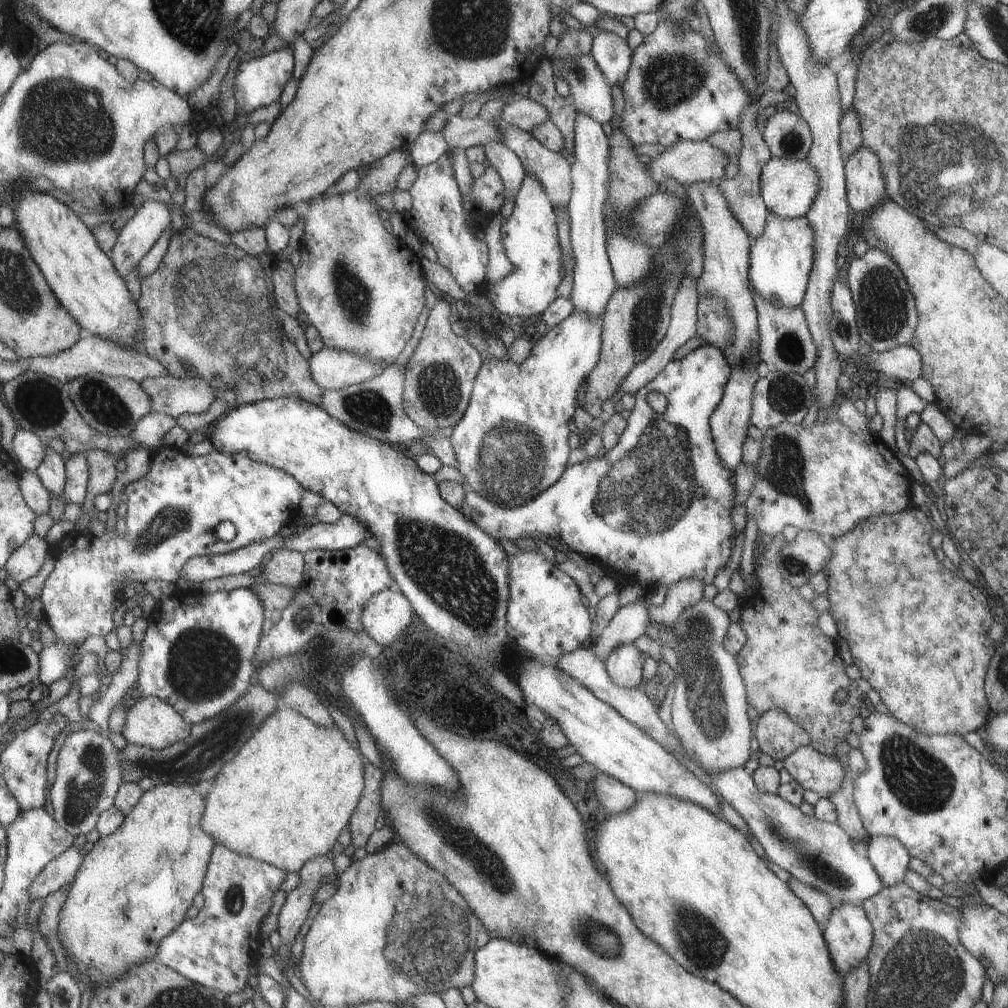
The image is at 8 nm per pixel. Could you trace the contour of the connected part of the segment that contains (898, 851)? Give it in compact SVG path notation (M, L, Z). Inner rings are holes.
M886 835L869 839L865 854L883 879L883 886L888 888L904 882L904 875L912 862L908 849L898 839Z

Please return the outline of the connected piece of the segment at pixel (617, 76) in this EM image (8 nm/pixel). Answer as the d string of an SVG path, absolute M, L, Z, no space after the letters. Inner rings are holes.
M600 31L594 38L591 55L610 85L623 84L630 69L632 50L616 33Z

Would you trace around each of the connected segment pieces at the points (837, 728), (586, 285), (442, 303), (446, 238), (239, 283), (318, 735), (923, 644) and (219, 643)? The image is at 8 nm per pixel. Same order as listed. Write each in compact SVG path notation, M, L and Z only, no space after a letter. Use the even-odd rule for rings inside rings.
M782 533L765 539L757 536L753 550L753 561L757 563L755 574L759 579L758 589L744 603L740 626L747 636L746 644L735 657L739 661L740 674L746 683L748 704L761 715L772 708L782 709L811 738L810 745L822 754L842 764L846 776L841 787L830 793L828 798L836 805L837 822L856 842L868 837L863 817L858 814L855 802L855 780L846 765L846 758L836 753L836 746L850 735L850 722L862 710L862 691L854 679L844 672L844 662L832 638L824 636L818 628L817 612L812 601L804 599L798 589L783 579L777 565L780 547L786 544ZM836 690L847 690L844 702L836 702Z
M579 112L575 118L574 164L572 164L573 193L567 214L569 215L570 238L575 258L573 288L570 300L576 312L584 313L590 319L603 314L608 299L617 289L617 282L606 250L604 220L605 202L608 198L608 179L610 176L609 137L602 125L589 114Z
M439 294L434 307L431 309L421 339L411 355L405 368L405 385L402 395L402 404L405 413L412 422L421 429L439 427L440 429L455 427L466 412L474 379L483 363L481 354L474 348L466 337L453 333L449 321L451 305Z
M450 151L442 154L433 163L420 167L418 177L409 191L413 198L413 205L409 210L410 216L412 216L410 224L416 228L417 235L423 242L429 242L433 246L437 252L437 262L442 264L444 268L448 268L463 291L472 296L478 290L478 286L485 282L489 263L489 248L487 242L478 239L467 225L464 196L454 176L453 158L450 156Z
M189 229L173 234L159 268L141 280L137 308L143 315L149 353L173 377L204 377L216 390L234 390L239 403L244 404L254 400L296 397L321 406L326 391L313 377L310 360L298 351L286 334L284 317L287 314L276 300L273 268L264 269L257 257L245 254L236 245L215 241Z
M280 705L263 723L252 733L249 741L237 750L232 760L221 766L219 773L214 777L213 789L205 796L201 826L215 840L216 845L228 847L238 854L279 867L283 871L299 872L300 869L316 855L325 855L340 836L340 832L349 824L350 817L360 800L364 788L364 765L366 759L357 746L349 744L338 727L321 727L314 721L306 718L302 713L292 707Z
M917 506L908 507L908 510L901 510L899 513L889 515L882 513L876 517L867 518L860 526L856 526L843 535L842 538L828 539L833 555L822 571L828 572L829 587L826 595L830 600L829 611L836 620L838 634L842 638L847 655L850 656L850 663L860 669L861 678L866 679L872 685L872 688L878 692L888 710L903 723L929 735L934 733L965 735L968 732L977 731L978 728L985 727L987 724L986 718L988 718L990 708L988 708L988 700L986 700L987 692L984 692L984 678L987 678L995 648L999 647L1000 644L1000 641L994 642L992 638L988 638L988 630L992 630L992 623L998 621L996 616L997 606L992 606L992 598L988 598L988 590L984 590L984 586L974 586L968 578L960 578L960 574L957 574L955 570L948 570L948 566L944 566L944 562L940 561L940 554L936 554L936 546L932 546L932 538L936 538L934 531L940 527L940 521L936 513L928 514ZM870 590L878 592L876 598L872 598ZM890 592L898 594L898 598L892 598Z
M246 587L200 596L175 595L166 602L156 602L148 616L144 640L140 643L139 693L126 693L122 704L129 709L144 697L156 697L175 707L192 726L228 710L247 692L252 672L256 670L252 656L257 654L262 640L264 609L259 595Z

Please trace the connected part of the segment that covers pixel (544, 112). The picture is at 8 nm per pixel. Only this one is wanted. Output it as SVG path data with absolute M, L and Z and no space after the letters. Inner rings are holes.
M524 93L517 101L509 100L503 107L500 119L508 121L512 126L522 130L531 130L549 119L549 110Z

